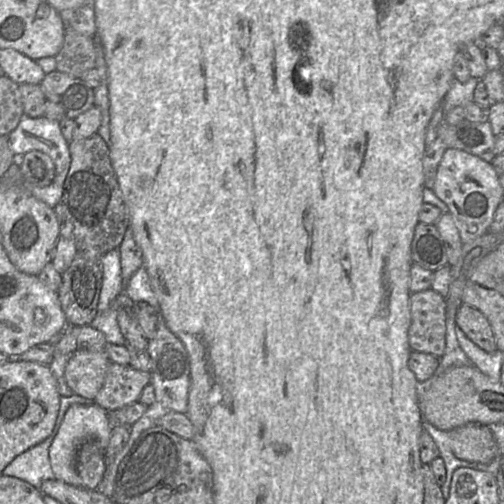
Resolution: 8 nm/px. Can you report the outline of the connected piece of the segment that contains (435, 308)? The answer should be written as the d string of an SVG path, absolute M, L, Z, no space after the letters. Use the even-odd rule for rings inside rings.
M428 289L411 293L409 306L408 342L411 351L428 353L440 359L445 351L446 299Z

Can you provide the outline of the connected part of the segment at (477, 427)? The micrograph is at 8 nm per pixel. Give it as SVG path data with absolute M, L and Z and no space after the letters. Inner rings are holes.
M467 423L453 428L449 439L454 455L469 462L486 464L499 452L495 438L486 425Z

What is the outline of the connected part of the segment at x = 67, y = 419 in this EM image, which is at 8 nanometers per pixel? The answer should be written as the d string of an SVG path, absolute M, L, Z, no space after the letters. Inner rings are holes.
M94 402L89 405L83 405L83 404L71 405L67 410L67 412L65 413L58 434L56 435L49 449L49 459L55 479L61 480L73 486L83 487L82 479L80 478L76 470L76 458L80 446L87 441L95 442L101 450L105 451L105 462L106 462L106 451L110 442L110 434L111 434L111 426L108 420L108 411L104 410Z

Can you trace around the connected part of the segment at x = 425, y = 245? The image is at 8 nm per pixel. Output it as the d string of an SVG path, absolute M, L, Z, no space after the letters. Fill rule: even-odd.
M418 223L411 242L413 264L435 271L447 265L444 242L434 224Z

